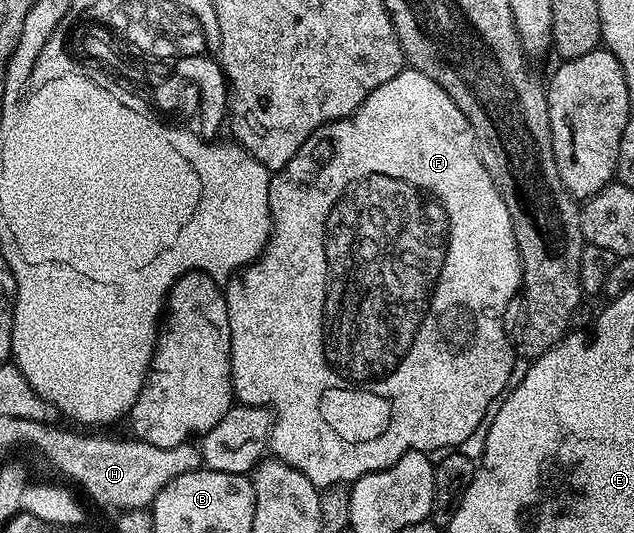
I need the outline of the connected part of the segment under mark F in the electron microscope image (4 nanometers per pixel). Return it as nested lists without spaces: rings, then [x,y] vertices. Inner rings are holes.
[[[406,67],[402,69],[395,79],[387,79],[349,117],[340,117],[338,121],[330,121],[327,125],[320,125],[307,140],[301,144],[297,154],[292,157],[283,168],[272,174],[269,183],[270,215],[272,218],[272,232],[269,242],[265,245],[265,251],[240,274],[241,285],[233,285],[224,290],[227,303],[227,315],[231,327],[231,375],[233,376],[233,395],[240,404],[259,405],[268,407],[273,414],[273,430],[269,432],[268,448],[272,456],[278,461],[287,463],[293,469],[298,469],[311,484],[318,487],[326,485],[343,485],[357,481],[360,477],[366,477],[369,473],[378,473],[391,468],[404,453],[416,451],[426,455],[432,454],[432,449],[449,451],[454,447],[460,447],[463,439],[479,427],[485,413],[494,408],[495,402],[510,388],[513,377],[513,357],[515,358],[515,345],[505,334],[505,308],[513,296],[518,296],[521,289],[521,256],[517,250],[517,236],[513,230],[511,211],[507,211],[507,203],[503,203],[501,193],[493,182],[493,176],[483,167],[481,153],[477,150],[477,137],[473,134],[473,128],[468,119],[459,111],[459,107],[435,83],[435,79],[429,79],[417,69]]]

